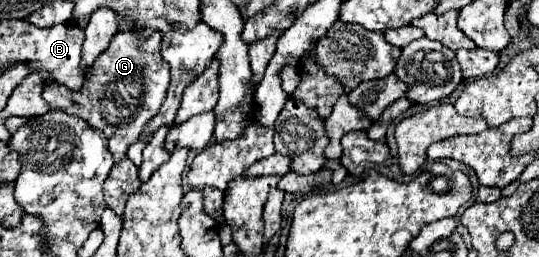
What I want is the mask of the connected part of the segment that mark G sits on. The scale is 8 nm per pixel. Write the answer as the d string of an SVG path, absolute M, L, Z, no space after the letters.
M135 30L117 32L109 50L97 58L85 76L81 90L69 90L57 82L47 82L43 98L49 110L65 110L71 116L83 118L91 128L97 128L109 140L109 150L119 162L127 148L137 142L145 124L159 110L169 86L169 64L161 58L161 38L157 30L149 38L141 38Z

